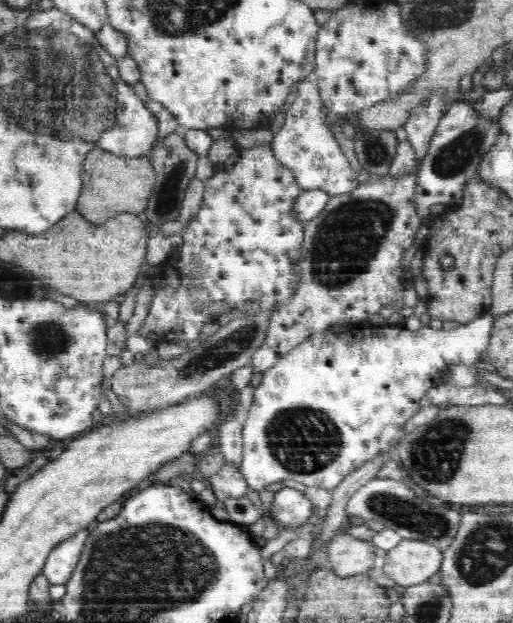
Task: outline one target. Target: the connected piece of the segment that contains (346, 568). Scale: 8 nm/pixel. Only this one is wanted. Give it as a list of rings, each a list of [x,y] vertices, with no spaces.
[[[346,526],[336,531],[328,543],[328,563],[340,577],[366,573],[374,567],[374,545],[354,538],[345,532]]]

